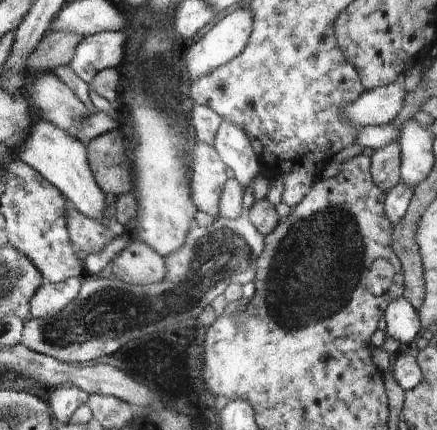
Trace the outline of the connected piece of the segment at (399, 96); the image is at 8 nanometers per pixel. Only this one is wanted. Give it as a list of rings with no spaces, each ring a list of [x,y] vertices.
[[[402,80],[394,83],[374,88],[370,91],[365,91],[350,105],[346,105],[344,109],[344,117],[352,123],[352,125],[360,125],[363,127],[376,127],[390,124],[398,115],[398,111],[402,109],[404,97],[406,97],[408,89],[403,86]]]

